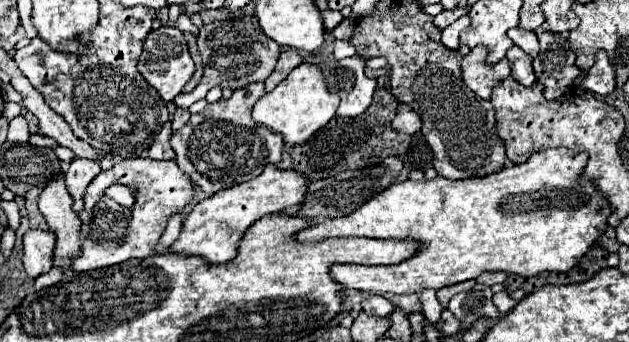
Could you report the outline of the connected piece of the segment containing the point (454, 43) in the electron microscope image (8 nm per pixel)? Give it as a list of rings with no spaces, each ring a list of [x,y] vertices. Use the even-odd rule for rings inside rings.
[[[463,16],[463,18],[459,18],[457,22],[453,22],[451,26],[447,26],[447,28],[443,30],[443,44],[445,44],[447,48],[451,48],[451,50],[457,50],[457,48],[459,48],[459,32],[465,30],[469,24],[471,24],[469,16]]]

